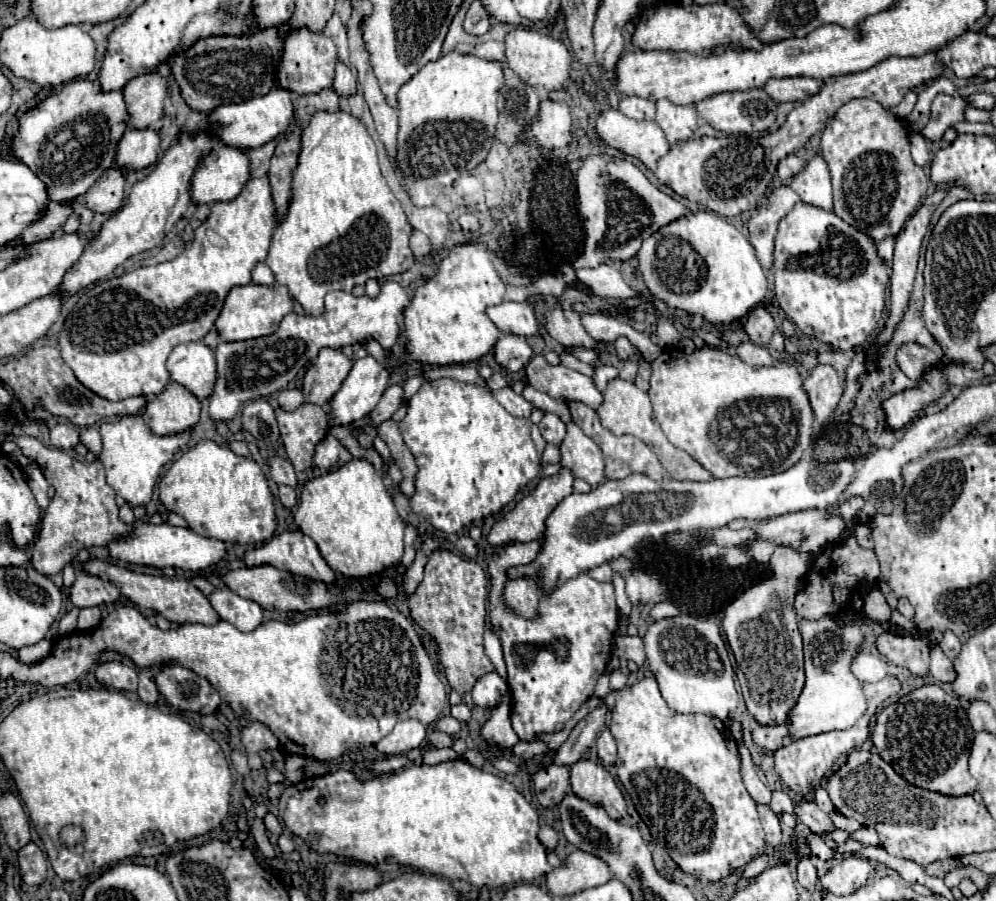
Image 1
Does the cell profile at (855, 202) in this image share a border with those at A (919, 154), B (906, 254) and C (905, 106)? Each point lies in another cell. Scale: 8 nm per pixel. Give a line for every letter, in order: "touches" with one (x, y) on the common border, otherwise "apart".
A: touches (911, 154)
B: touches (912, 214)
C: touches (895, 115)

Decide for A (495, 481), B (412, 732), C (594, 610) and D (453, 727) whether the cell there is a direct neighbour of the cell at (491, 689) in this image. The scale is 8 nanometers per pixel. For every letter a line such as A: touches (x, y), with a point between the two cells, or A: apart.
A: apart
B: apart
C: touches (508, 687)
D: apart

